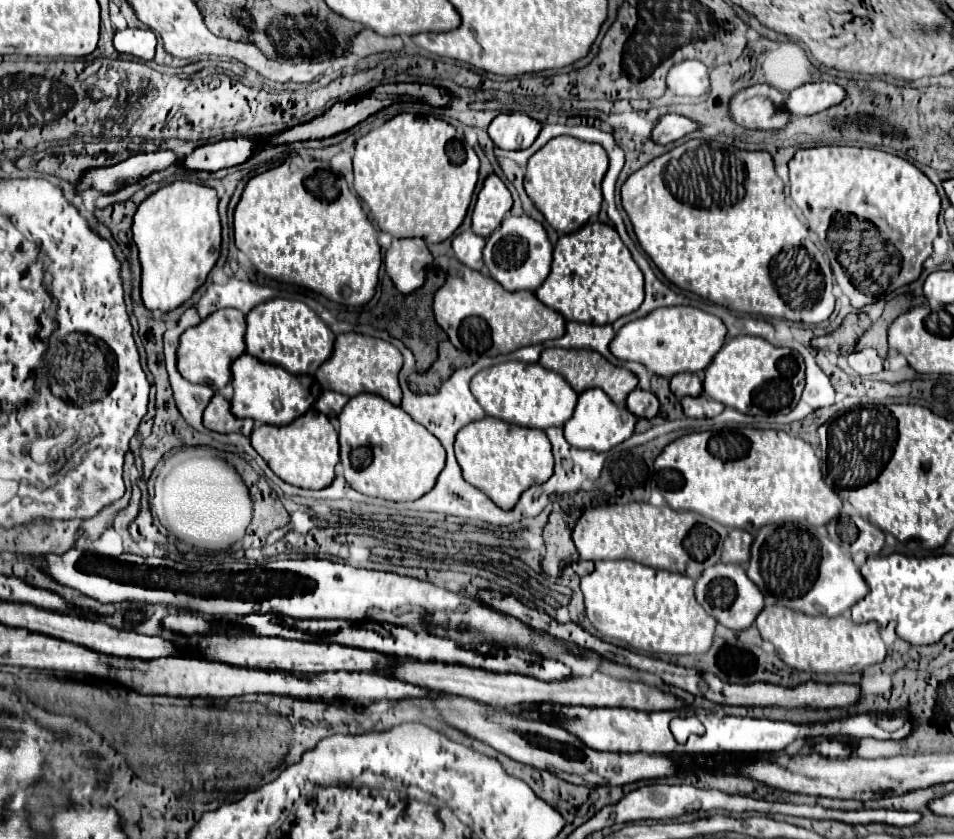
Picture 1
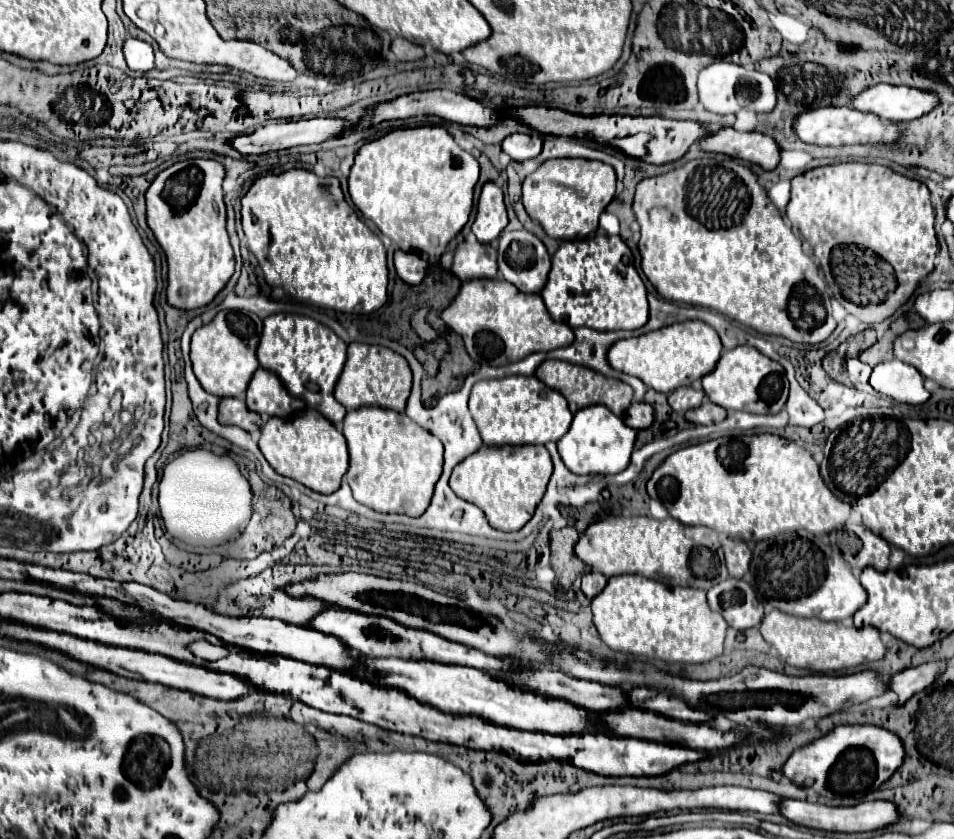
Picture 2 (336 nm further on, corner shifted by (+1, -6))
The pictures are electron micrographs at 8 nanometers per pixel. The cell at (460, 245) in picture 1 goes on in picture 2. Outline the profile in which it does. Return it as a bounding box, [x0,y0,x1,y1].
[452,242,496,280]

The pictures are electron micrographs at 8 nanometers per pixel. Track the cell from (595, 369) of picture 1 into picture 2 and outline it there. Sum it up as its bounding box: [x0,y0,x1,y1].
[534,360,632,416]

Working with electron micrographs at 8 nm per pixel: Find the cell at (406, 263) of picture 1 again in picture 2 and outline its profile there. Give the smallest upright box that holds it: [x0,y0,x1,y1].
[394,250,426,286]

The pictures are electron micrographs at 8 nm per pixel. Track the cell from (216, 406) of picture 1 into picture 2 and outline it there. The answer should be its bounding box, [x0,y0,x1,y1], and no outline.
[218,398,262,432]

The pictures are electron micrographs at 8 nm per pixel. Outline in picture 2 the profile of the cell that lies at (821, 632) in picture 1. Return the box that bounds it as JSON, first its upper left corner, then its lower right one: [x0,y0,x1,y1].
[760,610,886,672]

